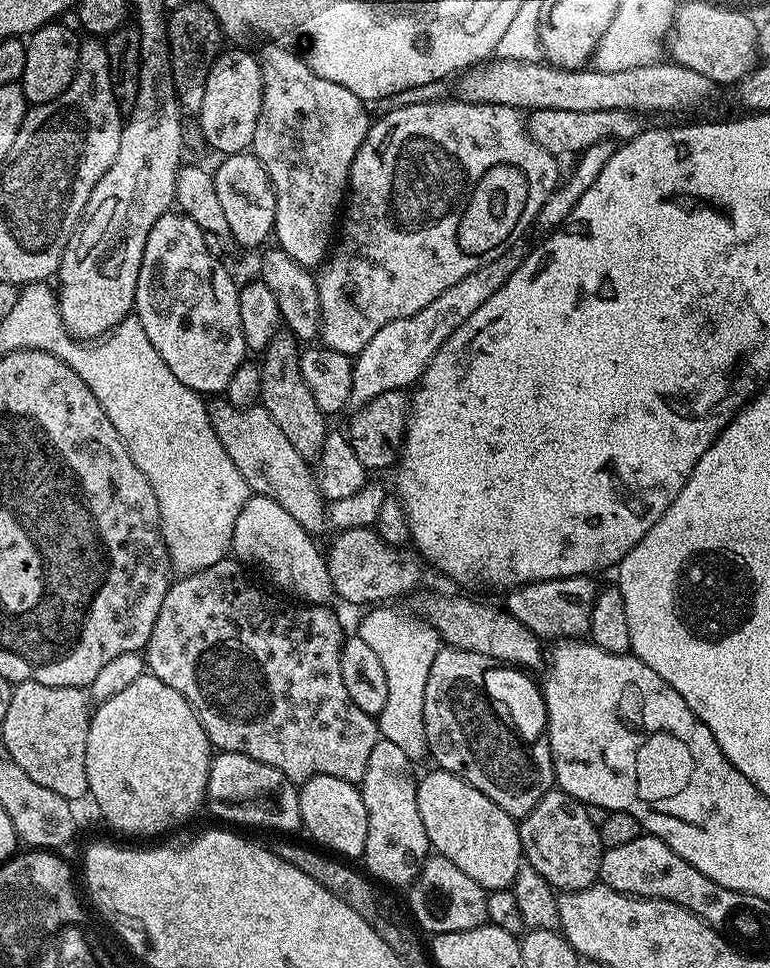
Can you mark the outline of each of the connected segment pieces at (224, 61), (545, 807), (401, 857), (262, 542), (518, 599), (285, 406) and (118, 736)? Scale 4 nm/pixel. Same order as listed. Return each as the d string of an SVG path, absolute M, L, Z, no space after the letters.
M225 47L206 74L206 91L198 113L204 140L219 154L247 152L252 147L254 126L262 110L262 70L260 61L244 48Z
M549 790L519 821L523 859L557 890L588 888L597 883L602 845L597 821L592 821L591 814L585 805L570 794Z
M380 738L370 750L365 774L358 783L368 815L362 864L369 877L388 884L411 885L418 865L430 852L426 826L422 826L422 814L418 814L418 772L412 768L414 762L399 746Z
M252 494L234 522L231 551L235 559L245 565L257 564L262 571L268 572L281 593L289 592L284 594L297 596L292 598L308 606L324 606L334 596L330 570L325 553L316 549L307 531L311 532L301 521L290 518L274 498Z
M591 575L563 576L553 580L534 580L513 587L508 596L506 611L522 626L537 634L557 632L560 638L580 638L588 632L590 610L596 601L598 584Z
M278 334L272 339L267 348L263 349L262 363L262 390L259 403L278 422L282 434L290 438L290 446L302 454L302 458L309 462L319 461L320 451L326 442L330 425L326 421L326 413L321 410L315 394L310 390L306 378L302 376L300 354L302 348L295 336Z
M145 674L118 690L118 694L99 701L91 713L86 738L88 791L114 831L128 836L160 836L167 828L186 823L206 804L213 755L206 730L186 697L174 686Z

